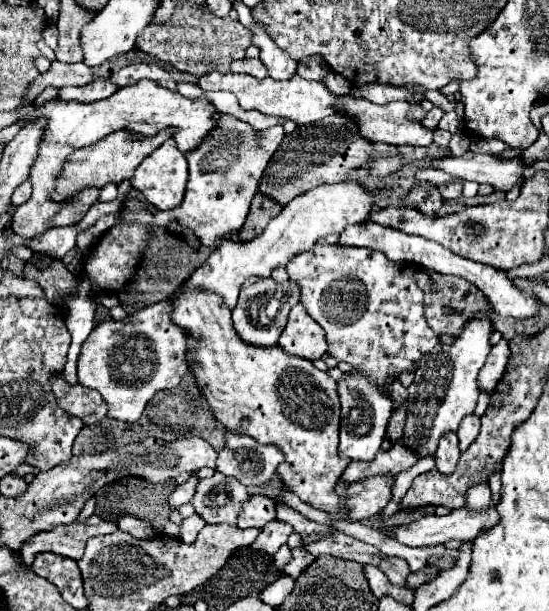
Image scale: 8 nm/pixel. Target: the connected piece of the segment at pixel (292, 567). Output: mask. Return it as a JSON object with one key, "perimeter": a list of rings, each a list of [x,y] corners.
{"perimeter":[[[301,543],[299,547],[291,549],[291,561],[283,567],[283,575],[289,575],[291,579],[297,579],[301,575],[303,569],[307,569],[313,561],[315,561],[315,555],[311,555],[305,547],[305,543]]]}

